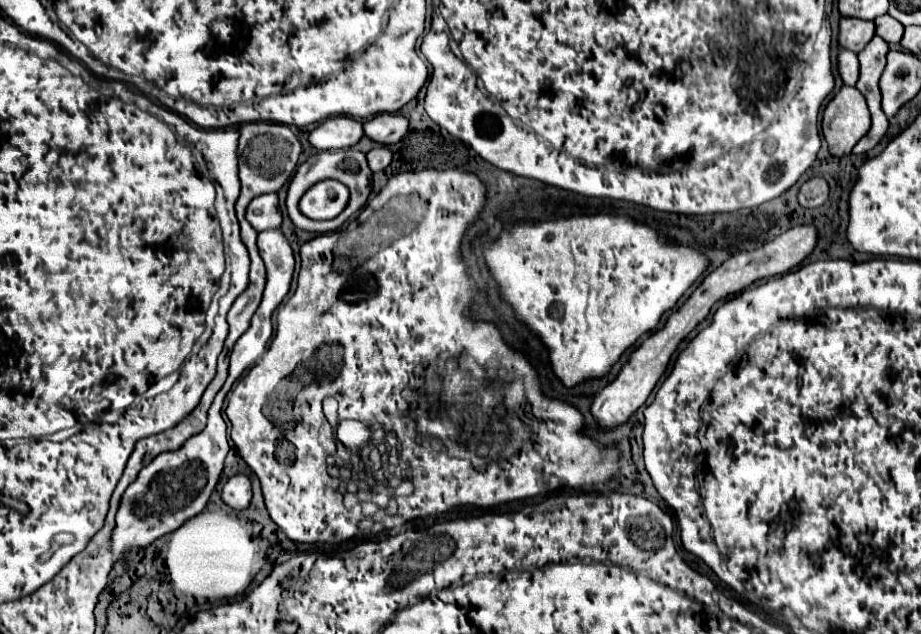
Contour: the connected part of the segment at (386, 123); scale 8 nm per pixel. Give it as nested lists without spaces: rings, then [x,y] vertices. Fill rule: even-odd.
[[[385,113],[385,115],[375,115],[373,119],[365,121],[363,131],[365,131],[365,137],[369,137],[371,141],[379,145],[395,145],[407,135],[409,123],[401,115]]]

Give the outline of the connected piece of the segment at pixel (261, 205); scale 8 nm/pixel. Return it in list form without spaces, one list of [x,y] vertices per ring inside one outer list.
[[[275,193],[259,195],[255,197],[247,211],[245,211],[247,221],[255,231],[267,231],[267,229],[279,229],[281,227],[281,211],[279,211],[279,201]]]

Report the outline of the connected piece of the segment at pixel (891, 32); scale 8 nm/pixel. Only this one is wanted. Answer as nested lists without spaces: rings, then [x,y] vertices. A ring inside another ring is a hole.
[[[881,15],[875,19],[875,33],[887,43],[899,43],[903,35],[903,25],[897,23],[891,15]]]

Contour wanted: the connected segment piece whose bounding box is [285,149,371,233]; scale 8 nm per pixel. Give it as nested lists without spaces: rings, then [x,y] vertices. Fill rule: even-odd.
[[[341,149],[341,151],[321,151],[321,153],[315,153],[311,155],[305,163],[301,163],[289,183],[289,189],[287,189],[287,199],[285,199],[285,205],[287,205],[287,213],[289,213],[289,219],[291,223],[297,227],[297,229],[303,229],[303,231],[311,231],[311,233],[331,233],[331,231],[339,231],[347,219],[359,211],[365,203],[367,203],[367,197],[371,193],[371,169],[367,165],[367,159],[365,159],[365,153],[361,151],[355,151],[355,149]],[[321,179],[337,179],[341,183],[345,183],[349,187],[349,203],[347,203],[347,209],[341,211],[341,215],[337,215],[337,219],[331,219],[331,221],[325,221],[325,223],[313,223],[313,219],[305,219],[305,215],[301,215],[301,211],[297,209],[297,203],[301,199],[301,195],[307,191],[307,185],[313,185],[313,183],[319,183]]]

